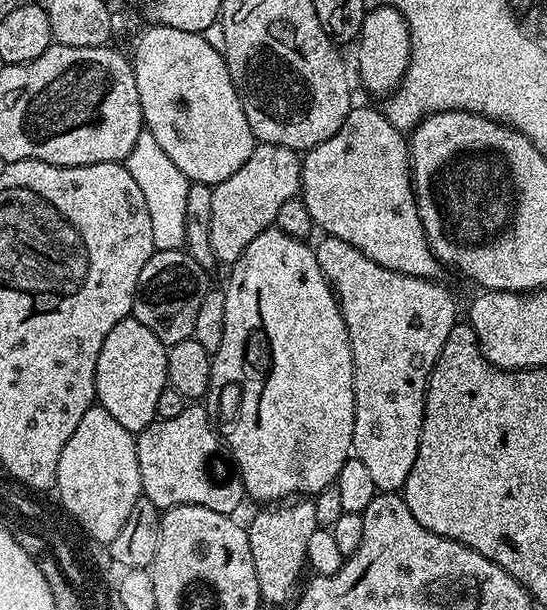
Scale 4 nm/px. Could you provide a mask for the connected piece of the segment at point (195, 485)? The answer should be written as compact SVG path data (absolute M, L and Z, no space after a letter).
M202 403L187 404L180 415L172 419L158 417L136 435L136 463L140 463L142 496L147 497L159 511L177 505L199 505L208 511L237 514L244 502L241 480L231 475L227 481L210 478L210 460L220 445L220 433L210 422L210 413Z

